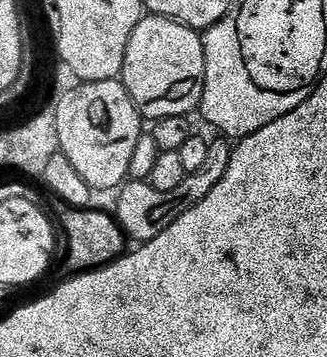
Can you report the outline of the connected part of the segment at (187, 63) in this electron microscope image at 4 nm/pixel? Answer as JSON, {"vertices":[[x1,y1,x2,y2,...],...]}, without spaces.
{"vertices":[[146,16,138,23,132,40,128,40,120,81,143,119,190,116,201,107,206,75,202,39,199,31,181,26,170,18]]}

